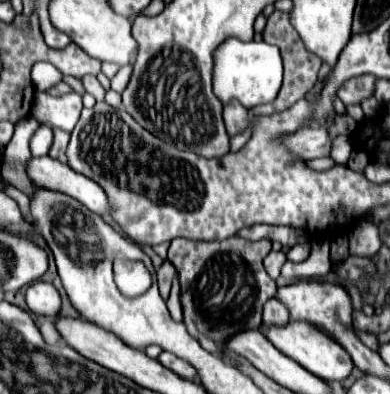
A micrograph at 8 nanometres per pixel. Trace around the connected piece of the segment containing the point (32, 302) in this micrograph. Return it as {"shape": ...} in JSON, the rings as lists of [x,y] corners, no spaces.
{"shape":[[[36,281],[26,287],[26,303],[28,303],[28,309],[36,315],[56,317],[60,309],[60,295],[52,283]]]}

